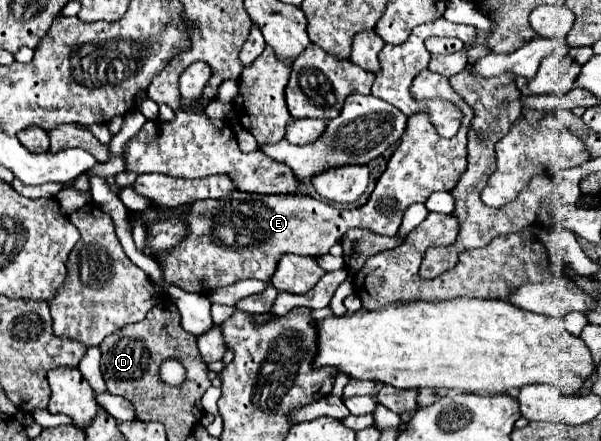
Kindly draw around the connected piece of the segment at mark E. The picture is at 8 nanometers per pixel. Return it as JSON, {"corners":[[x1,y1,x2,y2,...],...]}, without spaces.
{"corners":[[424,69,416,75,412,93,418,99,456,99,456,105,464,111,464,119,456,137,442,139,430,125,428,115,412,115,396,151,386,165,386,171,376,181,370,199,358,209,336,209,308,195,254,195,244,191,234,191,226,199,196,201,194,205,186,207,190,229,188,237,176,249,168,251,168,257,164,255,164,259,158,259,166,281,192,293,206,293,206,289,234,285,244,279,270,281,278,259,284,253,310,257,326,255,330,247,340,243,344,233,352,227,370,229,388,237,396,235,408,205,424,203,434,191,452,191,456,187,460,175,466,171,466,133,474,117,474,111,460,95,456,95,456,91,450,87,450,81,444,75,432,73,430,69]]}

